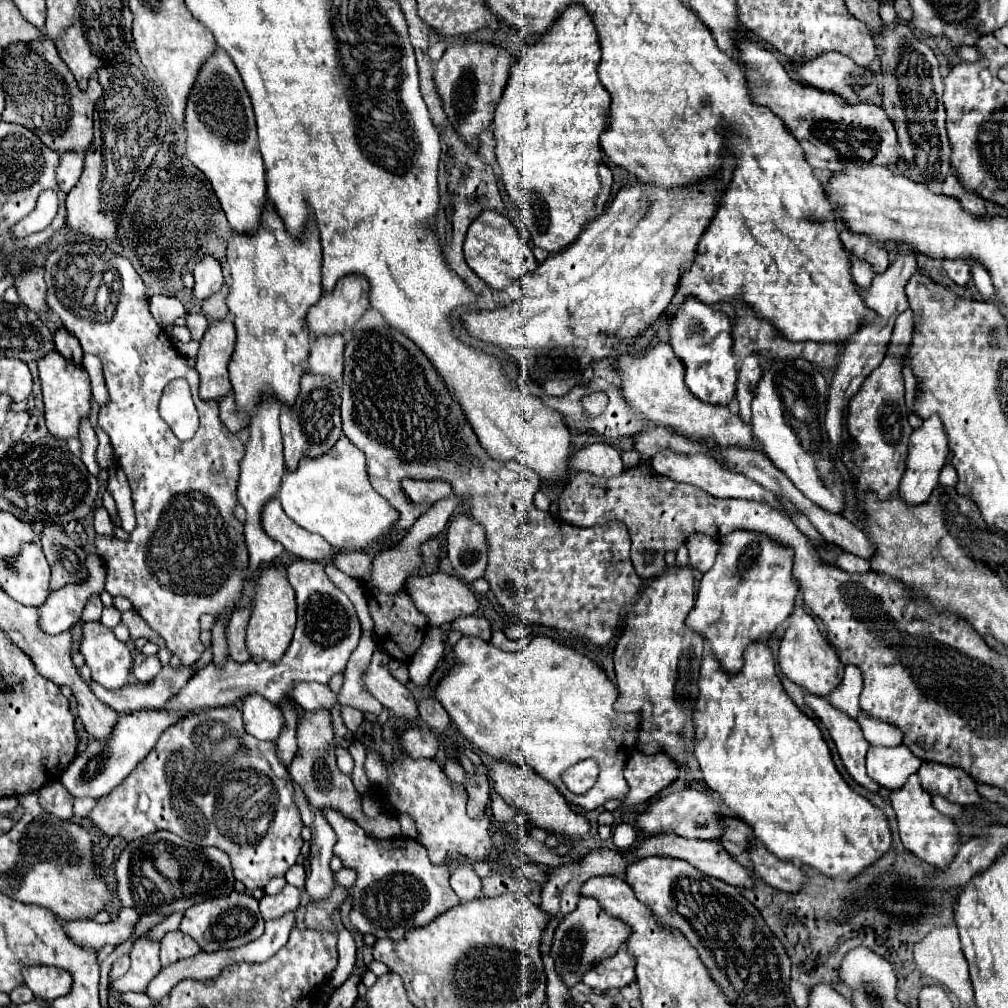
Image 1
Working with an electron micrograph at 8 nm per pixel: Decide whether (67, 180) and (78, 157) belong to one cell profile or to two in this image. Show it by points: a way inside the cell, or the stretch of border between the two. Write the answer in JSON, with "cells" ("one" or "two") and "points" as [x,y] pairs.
{"cells":"one","points":[[74,169]]}

